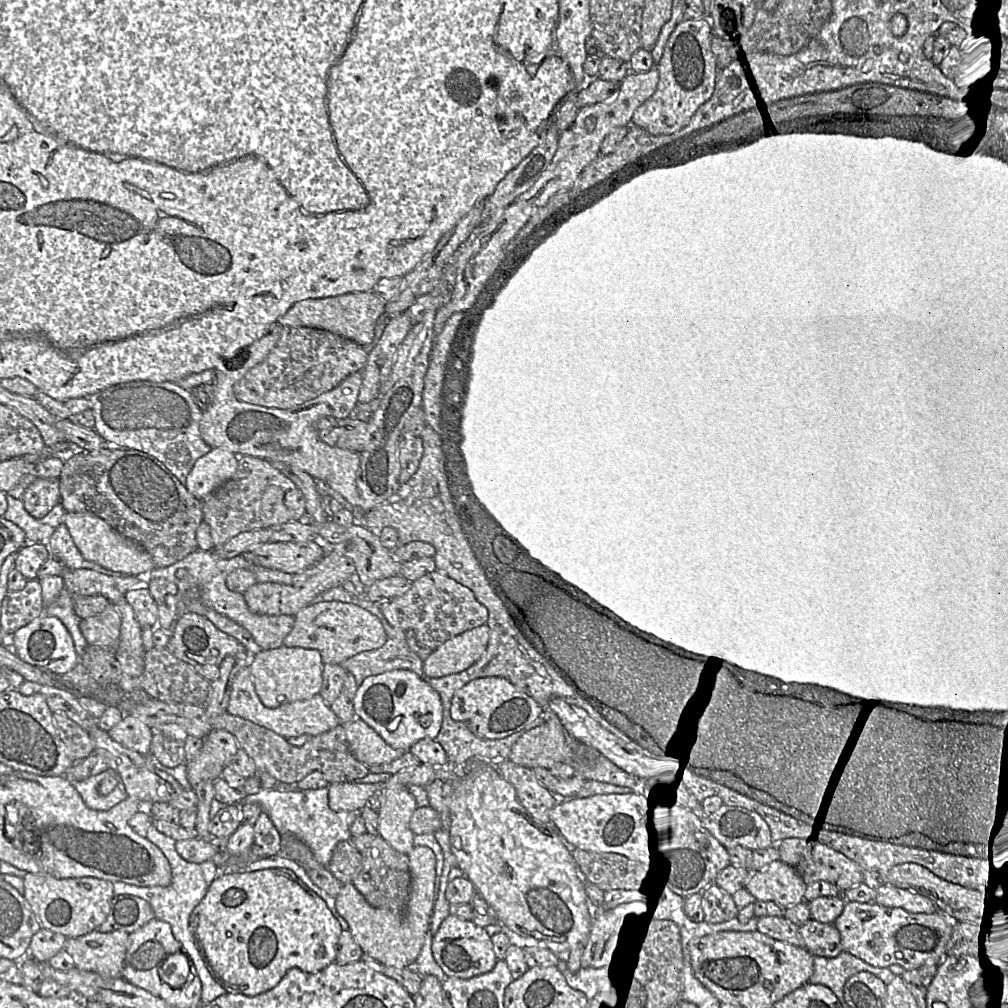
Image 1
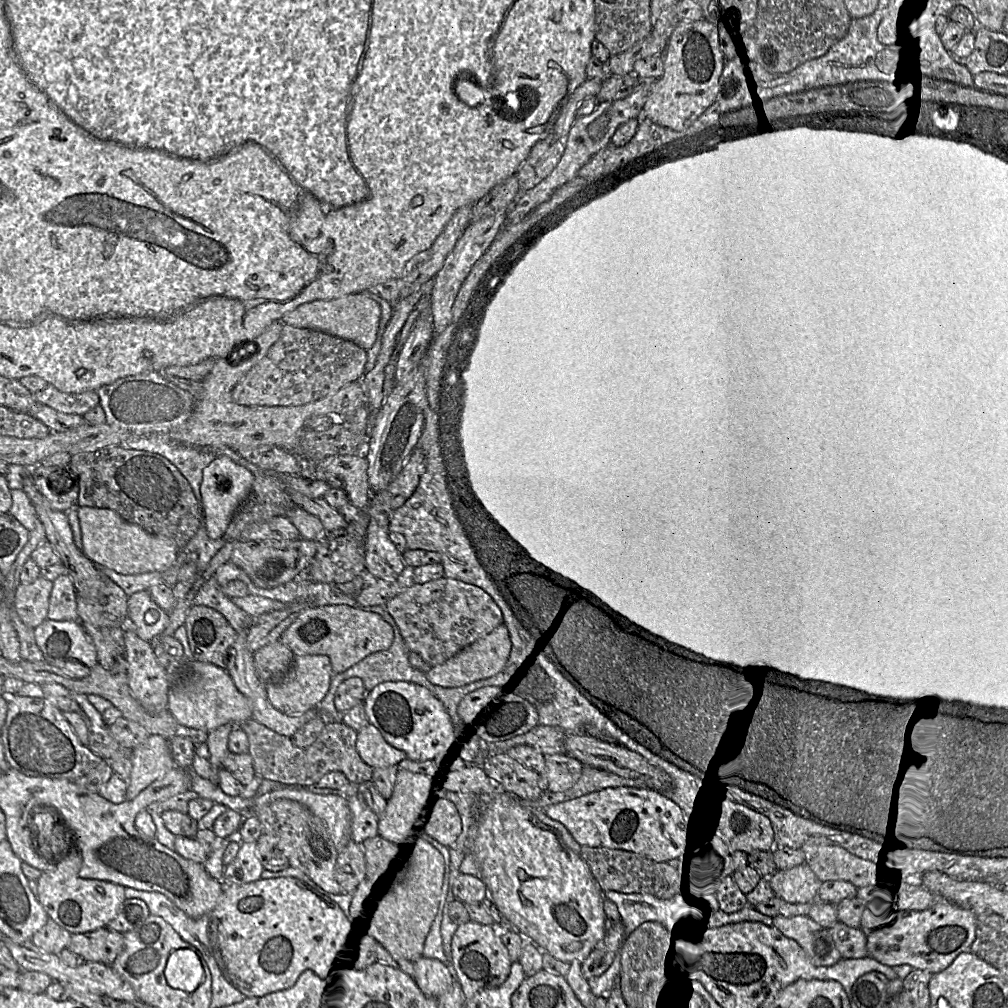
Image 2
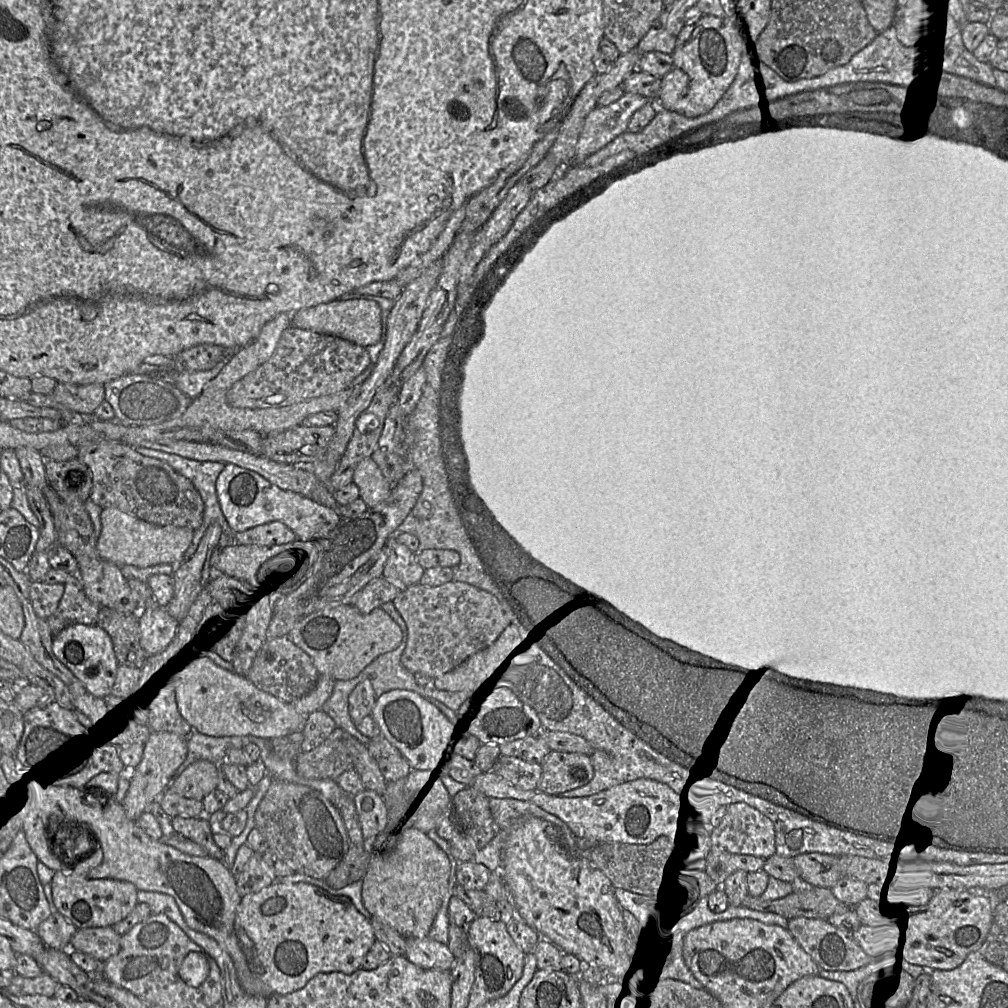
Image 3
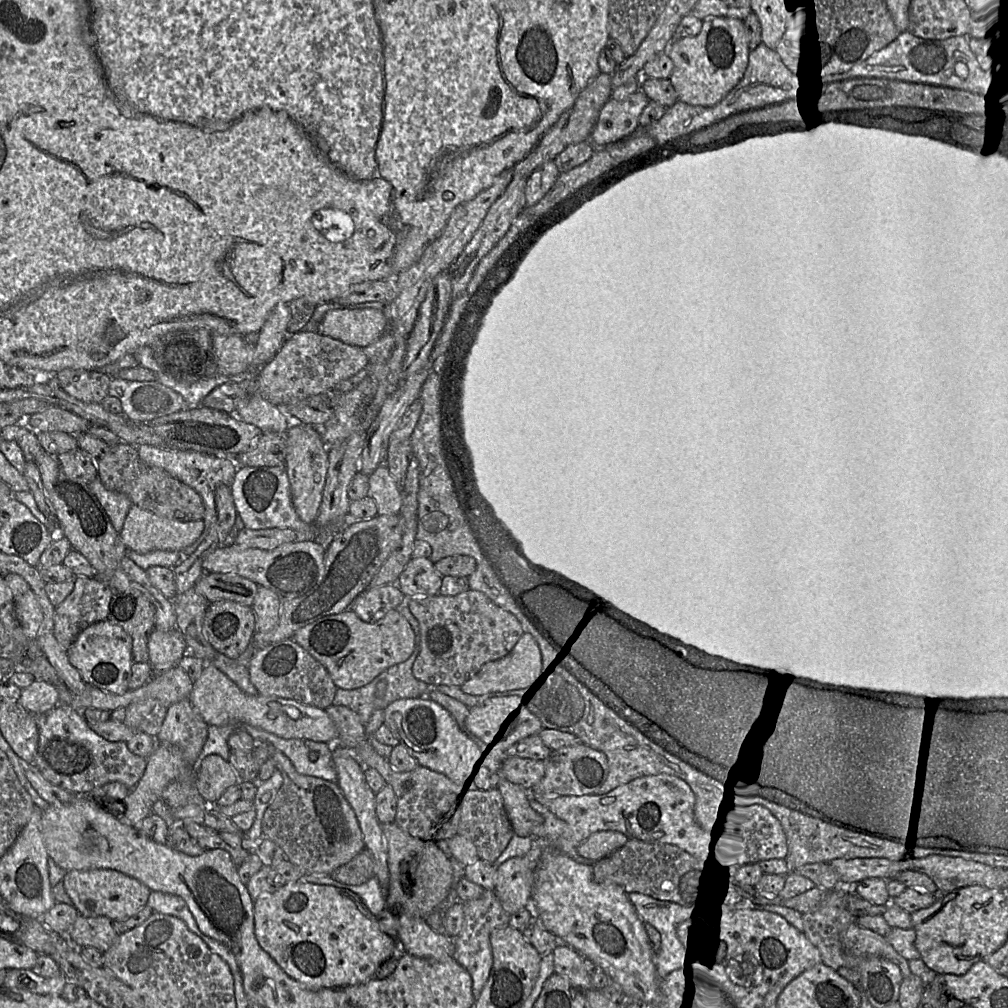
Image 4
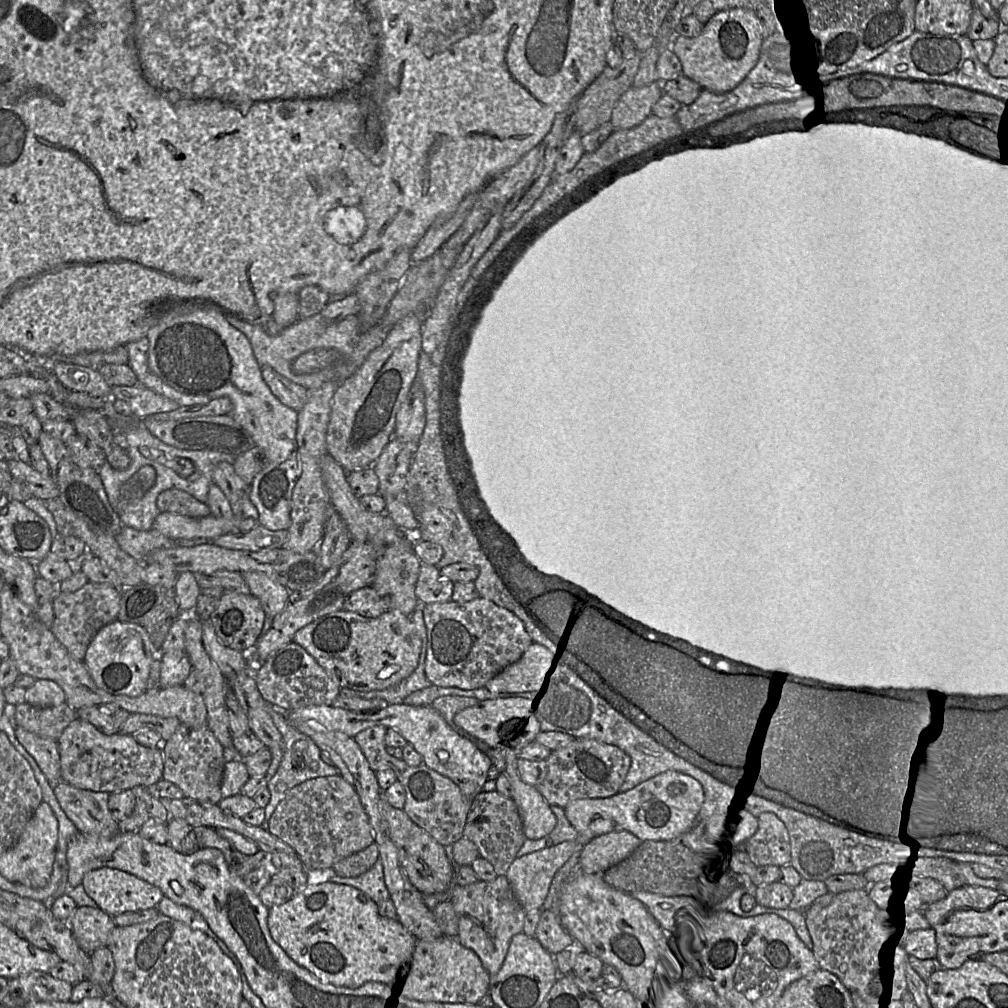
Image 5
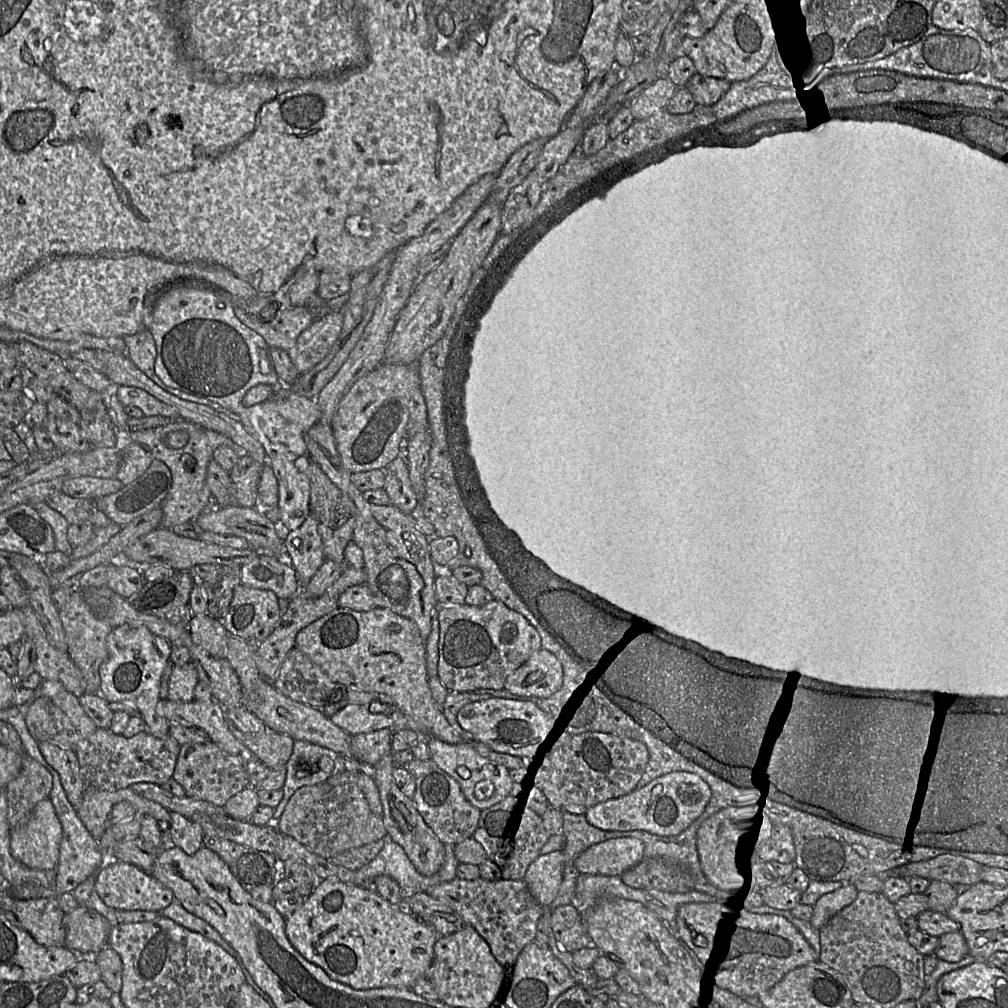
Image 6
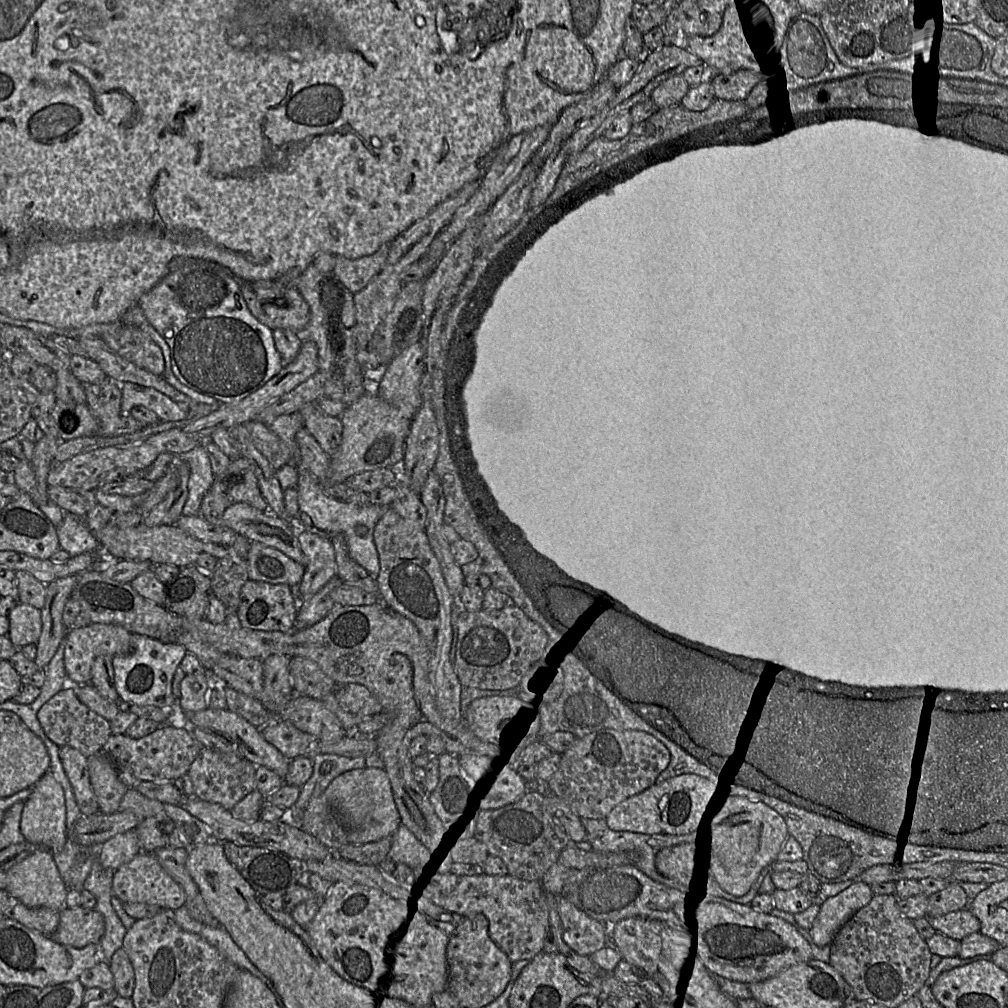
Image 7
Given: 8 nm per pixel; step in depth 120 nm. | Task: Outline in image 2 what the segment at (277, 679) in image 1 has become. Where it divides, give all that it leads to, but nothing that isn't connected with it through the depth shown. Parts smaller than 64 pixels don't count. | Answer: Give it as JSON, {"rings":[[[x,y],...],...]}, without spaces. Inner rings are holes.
{"rings":[[[297,655],[286,676],[280,681],[265,685],[273,707],[287,715],[300,715],[319,705],[326,696],[333,672],[330,658],[326,655]]]}

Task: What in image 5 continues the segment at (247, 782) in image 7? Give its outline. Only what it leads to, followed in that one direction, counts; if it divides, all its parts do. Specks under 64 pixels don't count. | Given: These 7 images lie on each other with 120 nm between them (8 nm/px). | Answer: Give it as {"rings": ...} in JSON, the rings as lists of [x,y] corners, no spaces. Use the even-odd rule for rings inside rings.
{"rings":[[[180,723],[160,748],[164,760],[163,780],[176,785],[185,798],[218,805],[223,799],[221,784],[227,760],[224,757],[224,747],[208,727],[197,729]]]}

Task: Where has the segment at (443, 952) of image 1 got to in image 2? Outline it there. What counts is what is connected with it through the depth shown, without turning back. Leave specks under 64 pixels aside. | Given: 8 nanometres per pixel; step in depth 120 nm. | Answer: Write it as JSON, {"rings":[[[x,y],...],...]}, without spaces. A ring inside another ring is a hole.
{"rings":[[[472,920],[458,925],[452,937],[449,968],[452,970],[454,979],[461,985],[466,1000],[482,989],[501,986],[510,973],[511,964],[508,951],[492,926]]]}

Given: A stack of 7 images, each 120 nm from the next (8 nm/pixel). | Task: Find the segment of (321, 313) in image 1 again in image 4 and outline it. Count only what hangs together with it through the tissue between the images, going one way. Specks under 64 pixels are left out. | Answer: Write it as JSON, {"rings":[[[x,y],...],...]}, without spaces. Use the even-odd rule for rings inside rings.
{"rings":[[[338,308],[324,315],[318,333],[364,348],[382,337],[387,328],[388,319],[380,309]]]}

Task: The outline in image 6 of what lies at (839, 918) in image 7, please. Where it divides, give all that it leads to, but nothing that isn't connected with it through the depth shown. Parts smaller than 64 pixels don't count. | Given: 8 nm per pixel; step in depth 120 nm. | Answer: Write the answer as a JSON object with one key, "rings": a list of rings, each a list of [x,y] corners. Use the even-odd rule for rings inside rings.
{"rings":[[[851,883],[824,894],[813,906],[813,915],[809,921],[813,928],[819,930],[835,914],[850,905],[857,897],[859,891]]]}

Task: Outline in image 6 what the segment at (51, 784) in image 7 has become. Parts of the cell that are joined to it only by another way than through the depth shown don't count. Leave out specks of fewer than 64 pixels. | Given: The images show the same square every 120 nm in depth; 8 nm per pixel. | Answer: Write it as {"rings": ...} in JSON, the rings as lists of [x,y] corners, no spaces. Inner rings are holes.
{"rings":[[[49,798],[40,801],[31,813],[10,831],[12,856],[28,868],[54,870],[59,861],[62,825]]]}

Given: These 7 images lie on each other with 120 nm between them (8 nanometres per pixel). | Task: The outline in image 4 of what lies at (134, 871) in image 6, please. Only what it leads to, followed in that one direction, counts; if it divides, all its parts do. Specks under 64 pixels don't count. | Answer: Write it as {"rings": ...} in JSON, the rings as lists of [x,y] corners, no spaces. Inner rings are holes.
{"rings":[[[113,869],[66,871],[62,883],[79,915],[105,916],[112,921],[124,920],[139,912],[147,904],[151,893],[151,889],[137,879]]]}

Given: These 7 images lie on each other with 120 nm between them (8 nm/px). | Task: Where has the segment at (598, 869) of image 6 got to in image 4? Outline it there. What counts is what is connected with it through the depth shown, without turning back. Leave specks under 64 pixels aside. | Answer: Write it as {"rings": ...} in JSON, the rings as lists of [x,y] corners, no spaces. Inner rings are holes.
{"rings":[[[600,831],[591,834],[577,848],[583,858],[595,863],[623,847],[629,838],[618,831]]]}

